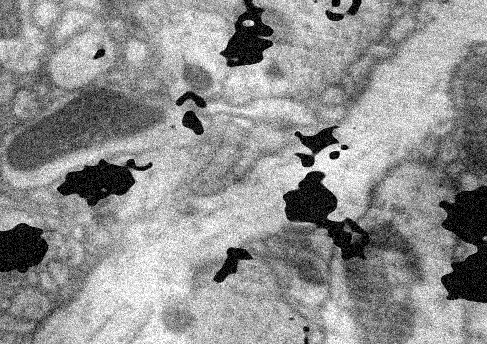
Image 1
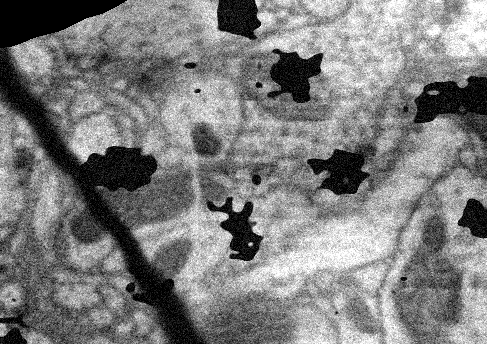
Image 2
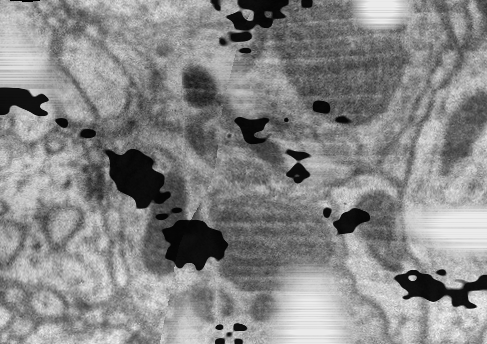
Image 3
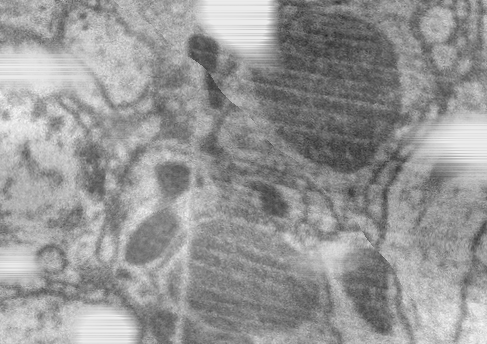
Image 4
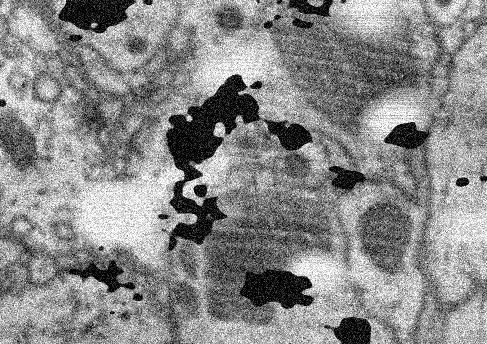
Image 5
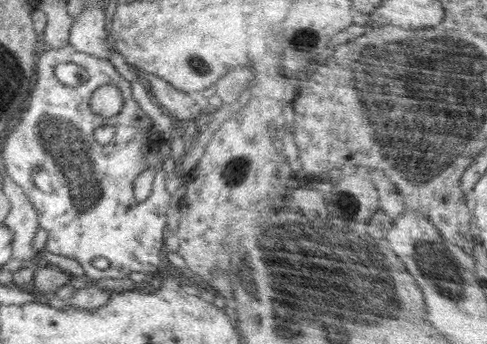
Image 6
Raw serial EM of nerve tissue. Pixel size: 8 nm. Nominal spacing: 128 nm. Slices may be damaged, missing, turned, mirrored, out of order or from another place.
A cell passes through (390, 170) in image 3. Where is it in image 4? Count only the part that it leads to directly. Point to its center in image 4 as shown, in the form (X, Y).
(377, 197)

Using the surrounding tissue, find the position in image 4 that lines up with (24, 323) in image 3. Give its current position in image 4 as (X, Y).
(9, 289)

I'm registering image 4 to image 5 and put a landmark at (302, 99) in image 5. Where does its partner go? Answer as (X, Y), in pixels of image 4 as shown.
(274, 129)

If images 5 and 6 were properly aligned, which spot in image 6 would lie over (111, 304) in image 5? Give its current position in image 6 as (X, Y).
(171, 317)

